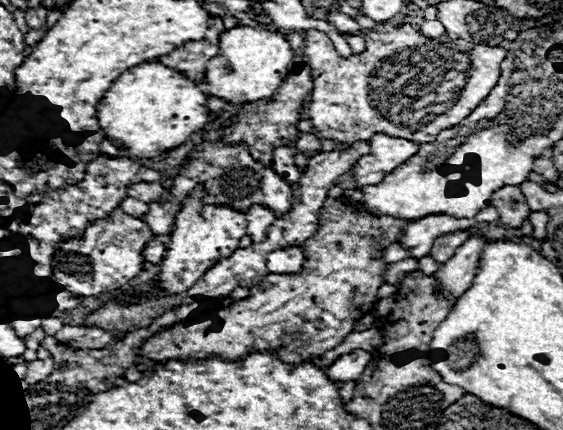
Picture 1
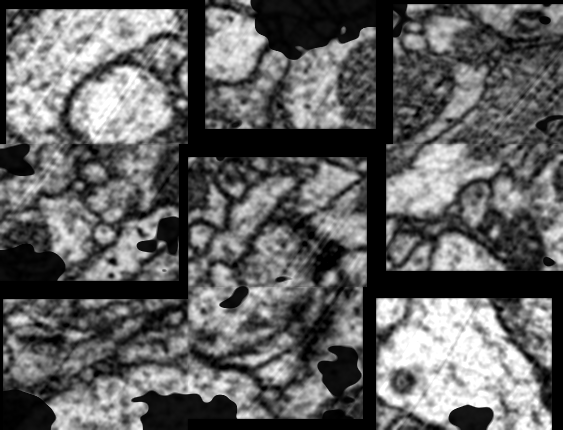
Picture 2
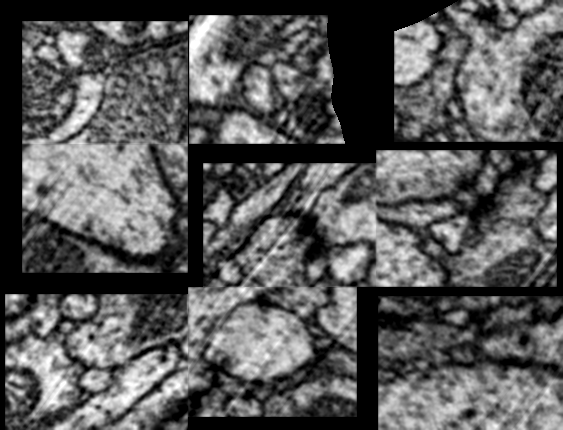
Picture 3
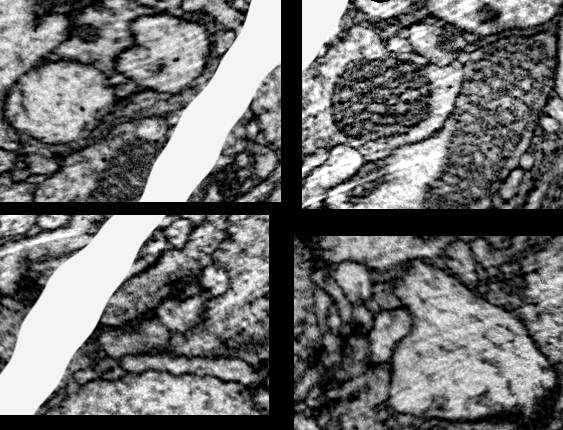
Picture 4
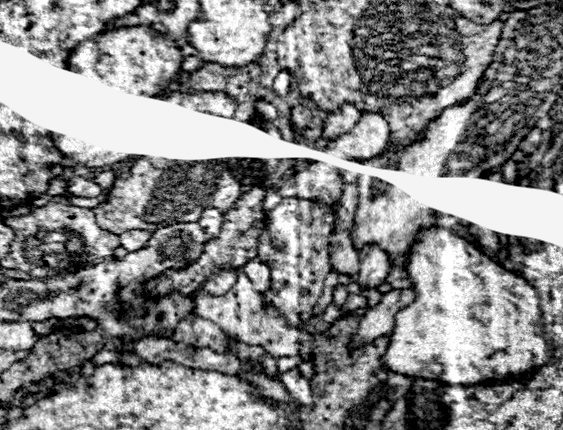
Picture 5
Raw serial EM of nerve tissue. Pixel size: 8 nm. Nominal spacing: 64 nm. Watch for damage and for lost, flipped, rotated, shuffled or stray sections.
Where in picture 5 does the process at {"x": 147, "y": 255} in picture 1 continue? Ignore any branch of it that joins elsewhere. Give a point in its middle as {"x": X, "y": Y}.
{"x": 133, "y": 241}

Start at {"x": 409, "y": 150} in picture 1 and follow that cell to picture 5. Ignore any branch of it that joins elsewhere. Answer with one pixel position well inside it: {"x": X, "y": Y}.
{"x": 321, "y": 180}

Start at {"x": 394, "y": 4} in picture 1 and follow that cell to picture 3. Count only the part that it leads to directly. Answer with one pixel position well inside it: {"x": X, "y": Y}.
{"x": 526, "y": 0}

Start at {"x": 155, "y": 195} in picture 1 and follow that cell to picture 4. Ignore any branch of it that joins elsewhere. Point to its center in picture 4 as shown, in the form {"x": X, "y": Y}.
{"x": 41, "y": 166}

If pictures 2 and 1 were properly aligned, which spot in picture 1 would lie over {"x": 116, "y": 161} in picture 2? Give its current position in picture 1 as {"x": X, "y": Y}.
{"x": 163, "y": 175}

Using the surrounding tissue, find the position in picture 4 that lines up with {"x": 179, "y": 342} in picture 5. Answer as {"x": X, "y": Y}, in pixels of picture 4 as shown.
{"x": 155, "y": 354}

